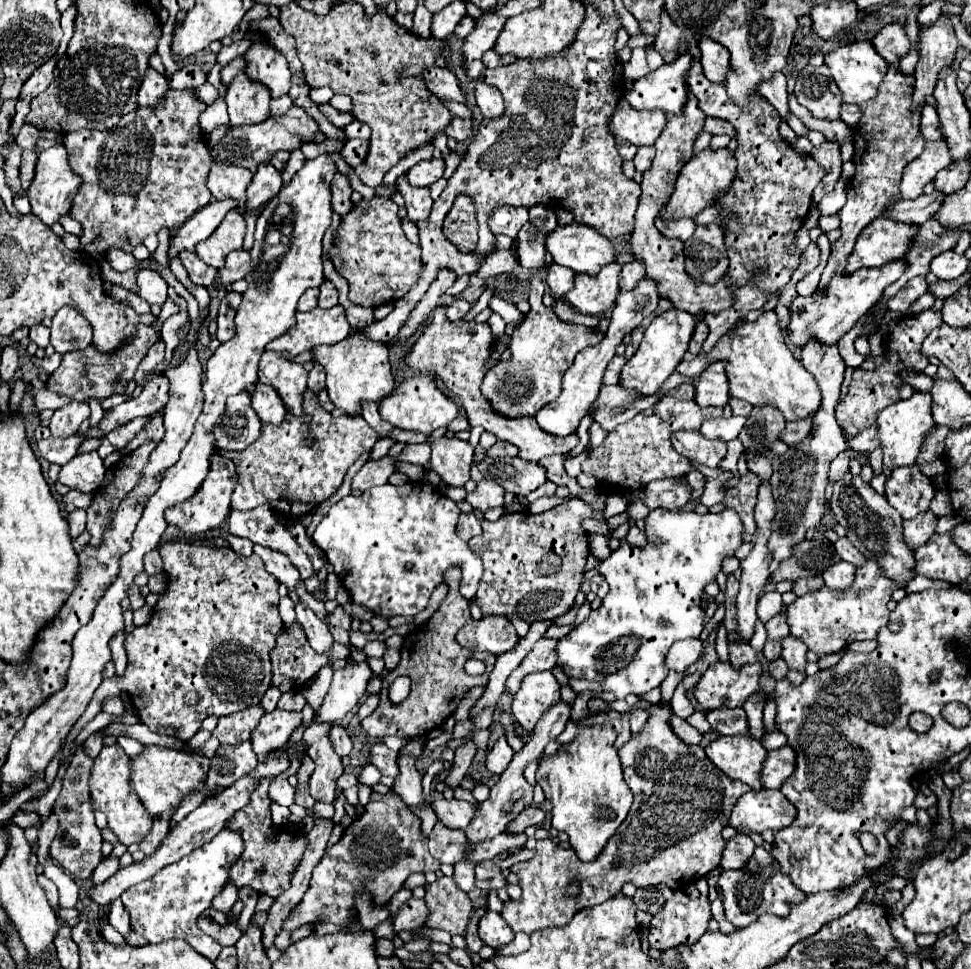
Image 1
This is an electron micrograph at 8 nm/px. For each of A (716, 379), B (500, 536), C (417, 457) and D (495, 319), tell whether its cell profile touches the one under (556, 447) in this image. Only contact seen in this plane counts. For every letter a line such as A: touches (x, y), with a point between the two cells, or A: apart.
A: apart
B: apart
C: apart
D: touches (491, 331)

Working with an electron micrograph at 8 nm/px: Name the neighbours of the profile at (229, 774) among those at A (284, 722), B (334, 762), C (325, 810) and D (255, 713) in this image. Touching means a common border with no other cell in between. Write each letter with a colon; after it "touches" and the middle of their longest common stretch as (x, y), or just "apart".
A: touches (252, 748)
B: apart
C: apart
D: touches (235, 745)

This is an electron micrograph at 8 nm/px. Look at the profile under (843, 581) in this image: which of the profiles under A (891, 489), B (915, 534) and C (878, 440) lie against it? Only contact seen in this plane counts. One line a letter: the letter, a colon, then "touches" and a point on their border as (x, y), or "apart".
A: apart
B: apart
C: apart

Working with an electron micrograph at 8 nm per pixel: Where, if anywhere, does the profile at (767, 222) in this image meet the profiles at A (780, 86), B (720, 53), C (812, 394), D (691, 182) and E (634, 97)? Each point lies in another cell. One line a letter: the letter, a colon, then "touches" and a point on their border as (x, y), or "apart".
A: touches (773, 106)
B: touches (702, 67)
C: touches (719, 339)
D: touches (732, 182)
E: touches (690, 68)

